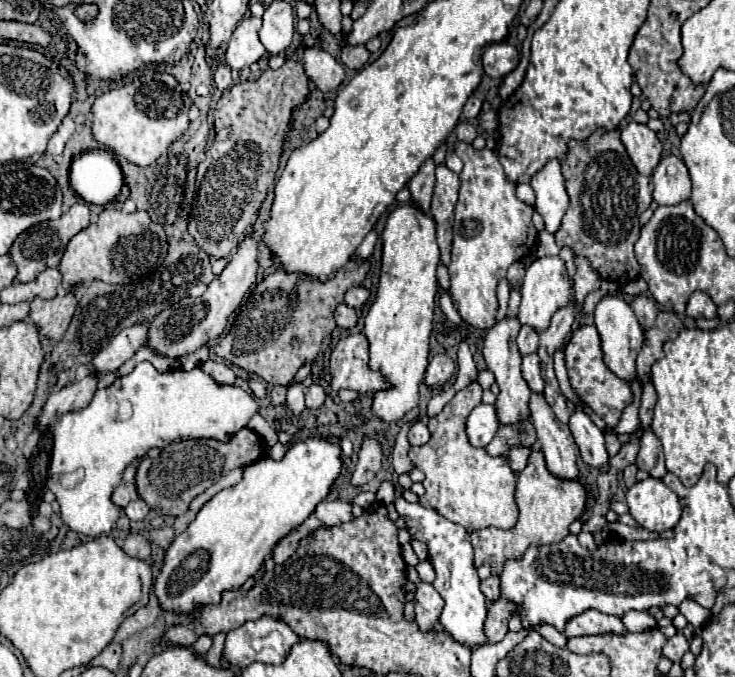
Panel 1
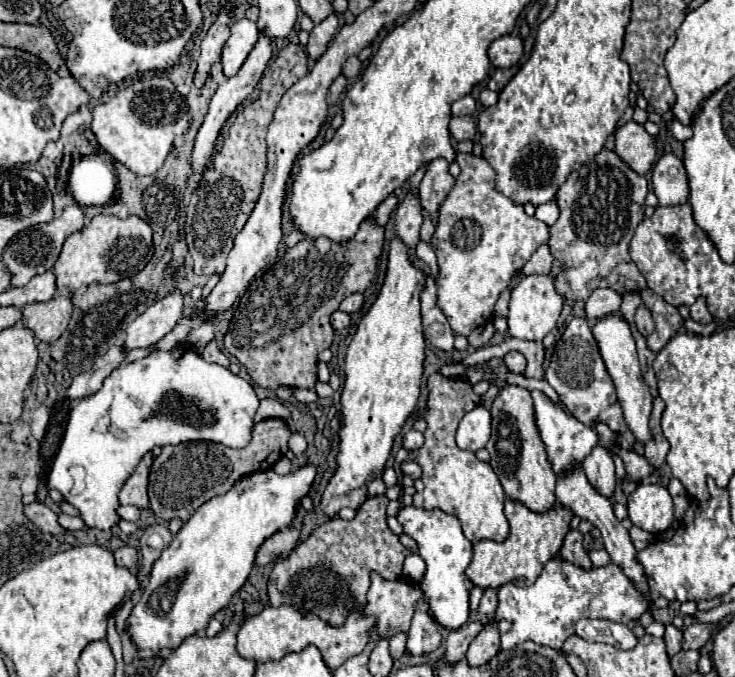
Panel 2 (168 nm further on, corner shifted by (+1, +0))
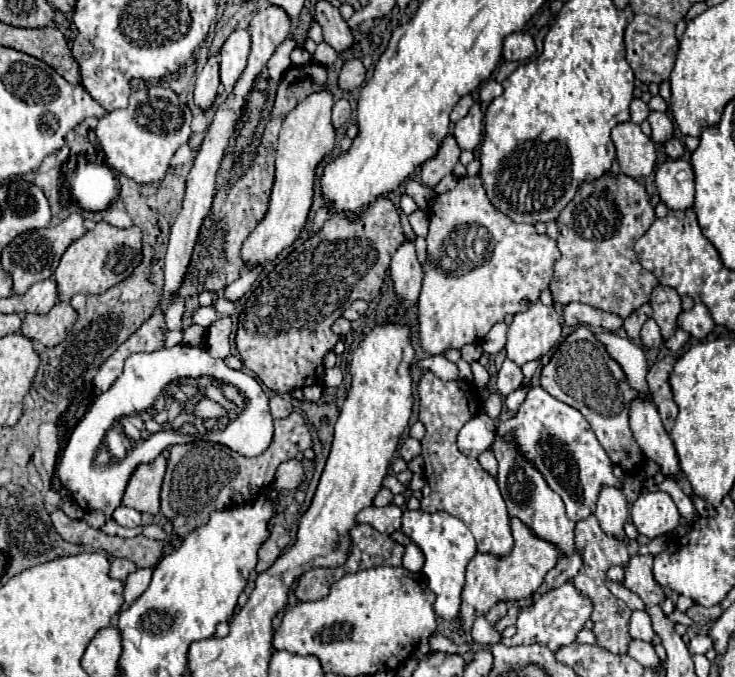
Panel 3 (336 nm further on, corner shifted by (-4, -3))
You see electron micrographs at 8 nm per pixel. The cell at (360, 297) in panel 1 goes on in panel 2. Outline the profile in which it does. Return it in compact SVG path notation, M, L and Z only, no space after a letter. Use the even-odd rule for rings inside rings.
M353 293L353 295L349 295L349 297L345 297L345 299L341 301L339 309L341 309L343 313L349 313L349 315L351 315L351 313L359 311L361 305L363 305L363 295L361 295L361 293Z

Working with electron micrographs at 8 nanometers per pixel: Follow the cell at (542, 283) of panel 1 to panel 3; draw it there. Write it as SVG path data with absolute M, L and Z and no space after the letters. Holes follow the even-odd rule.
M540 300L530 302L526 312L514 314L508 330L506 354L518 366L538 360L560 340L560 314L554 306L544 306Z

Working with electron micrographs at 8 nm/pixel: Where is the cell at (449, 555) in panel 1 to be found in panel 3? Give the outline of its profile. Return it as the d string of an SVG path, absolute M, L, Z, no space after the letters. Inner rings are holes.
M404 510L402 514L402 532L412 538L412 542L424 552L424 568L422 574L428 580L428 588L436 594L434 602L434 612L436 616L444 620L456 620L460 614L460 592L464 586L464 568L466 564L474 558L476 554L476 542L468 526L458 520L452 514L446 512L436 512L436 514L426 514L426 512L412 512Z

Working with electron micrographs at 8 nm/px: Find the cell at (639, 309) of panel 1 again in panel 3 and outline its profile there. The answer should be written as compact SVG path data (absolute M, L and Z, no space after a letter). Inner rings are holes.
M648 318L642 326L642 332L640 332L640 338L642 338L642 344L648 346L648 348L658 348L662 344L662 336L660 336L660 328L658 324Z

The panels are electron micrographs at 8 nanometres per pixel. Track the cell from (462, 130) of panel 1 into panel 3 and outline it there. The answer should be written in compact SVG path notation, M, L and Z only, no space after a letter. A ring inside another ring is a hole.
M474 104L474 108L468 112L468 116L454 124L452 136L456 138L456 142L458 142L458 146L462 150L474 150L480 144L480 138L482 138L482 116L484 114L480 110L480 104Z

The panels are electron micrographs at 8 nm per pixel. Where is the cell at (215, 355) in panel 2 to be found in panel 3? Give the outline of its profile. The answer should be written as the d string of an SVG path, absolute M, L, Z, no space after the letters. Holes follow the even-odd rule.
M222 316L208 328L206 348L208 354L214 358L228 358L230 356L230 318Z

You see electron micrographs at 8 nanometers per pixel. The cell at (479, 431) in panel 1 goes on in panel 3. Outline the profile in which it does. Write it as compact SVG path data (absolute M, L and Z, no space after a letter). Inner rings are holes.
M478 414L464 424L458 434L458 448L470 458L478 458L484 450L490 448L496 436L494 420L488 414Z

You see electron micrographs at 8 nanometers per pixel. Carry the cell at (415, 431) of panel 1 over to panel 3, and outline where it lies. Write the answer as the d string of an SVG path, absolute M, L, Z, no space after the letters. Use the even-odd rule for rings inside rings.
M408 438L402 446L400 446L400 456L406 460L406 462L410 462L414 456L418 456L422 452L422 446L420 446L420 442L416 440L416 438Z

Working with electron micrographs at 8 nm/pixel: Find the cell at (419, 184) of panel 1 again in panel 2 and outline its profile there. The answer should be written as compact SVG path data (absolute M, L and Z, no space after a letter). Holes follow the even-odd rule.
M407 193L405 201L395 211L395 237L407 245L409 261L415 261L415 245L419 243L421 223L421 203L417 197Z

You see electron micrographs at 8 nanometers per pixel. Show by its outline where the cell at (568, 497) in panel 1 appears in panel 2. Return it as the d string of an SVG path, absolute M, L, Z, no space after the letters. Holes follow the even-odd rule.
M507 499L505 517L509 519L509 525L511 525L509 537L503 543L479 541L473 547L473 561L465 569L465 577L481 589L487 589L487 587L499 589L501 585L509 581L513 581L515 585L533 585L545 561L549 561L549 557L555 557L559 553L563 537L569 531L571 515L573 513L561 505L555 505L547 513L533 513L525 505Z

